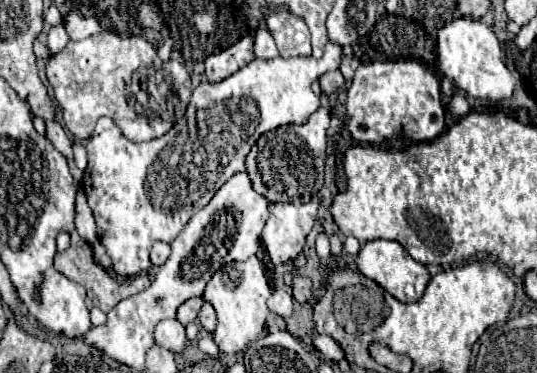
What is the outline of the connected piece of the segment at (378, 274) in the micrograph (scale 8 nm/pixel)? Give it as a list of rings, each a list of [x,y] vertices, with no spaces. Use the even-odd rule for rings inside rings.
[[[393,240],[367,242],[357,256],[357,268],[361,274],[375,280],[383,290],[387,290],[391,296],[395,296],[399,302],[403,303],[421,300],[421,296],[429,284],[429,278],[431,278],[429,270],[423,264],[415,262],[409,256],[409,252],[399,242],[393,242]]]

